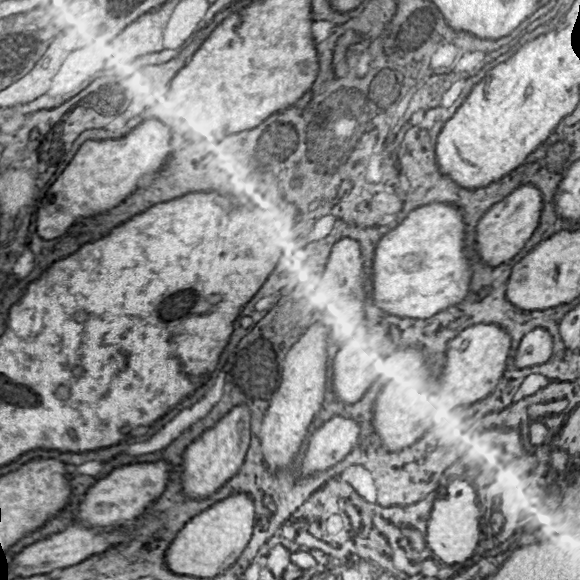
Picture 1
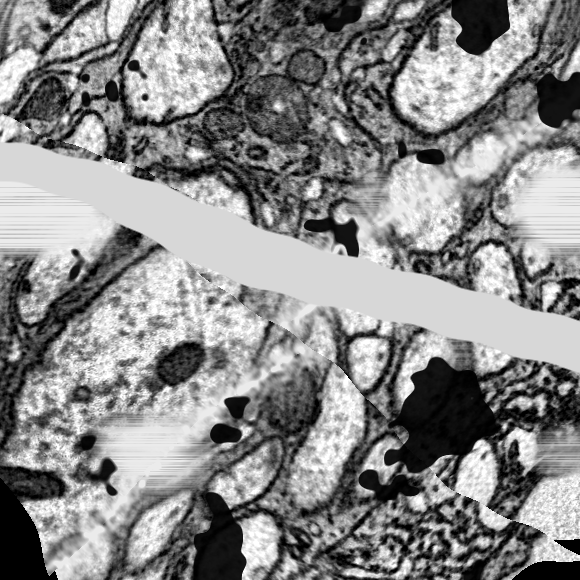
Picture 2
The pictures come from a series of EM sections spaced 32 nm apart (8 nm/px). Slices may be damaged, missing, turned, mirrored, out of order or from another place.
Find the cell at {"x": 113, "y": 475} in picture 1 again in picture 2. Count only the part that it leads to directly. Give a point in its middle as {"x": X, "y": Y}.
{"x": 155, "y": 528}

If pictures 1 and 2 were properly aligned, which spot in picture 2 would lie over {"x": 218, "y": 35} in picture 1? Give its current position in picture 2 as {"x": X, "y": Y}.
{"x": 150, "y": 28}

